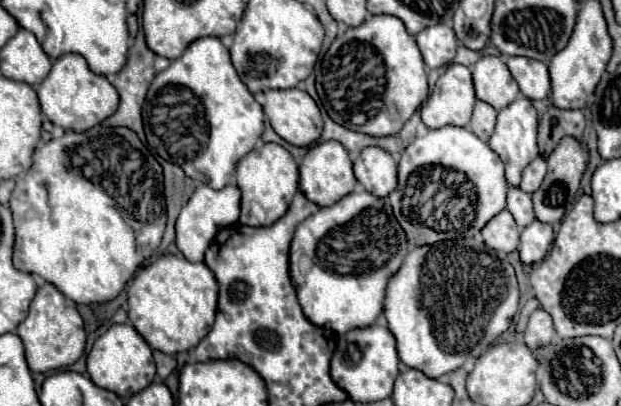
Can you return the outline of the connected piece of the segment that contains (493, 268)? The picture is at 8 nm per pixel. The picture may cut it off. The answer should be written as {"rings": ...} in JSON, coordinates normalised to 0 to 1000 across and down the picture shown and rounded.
{"rings":[[[776,586],[715,591],[657,621],[622,709],[618,773],[628,818],[638,828],[644,887],[660,906],[686,916],[692,931],[709,931],[741,906],[750,882],[770,882],[808,818],[815,818],[834,764],[834,739],[837,714],[824,650],[799,616],[786,611]]]}

